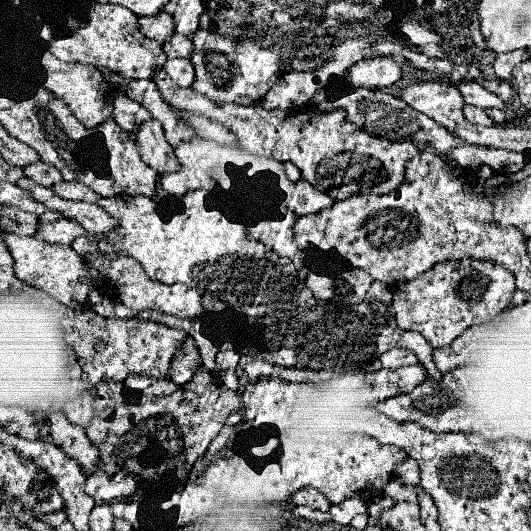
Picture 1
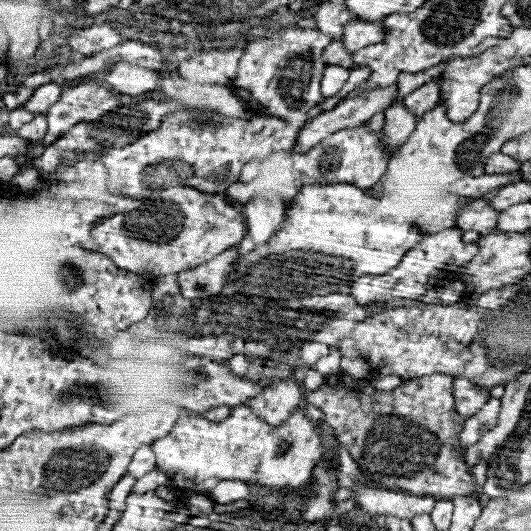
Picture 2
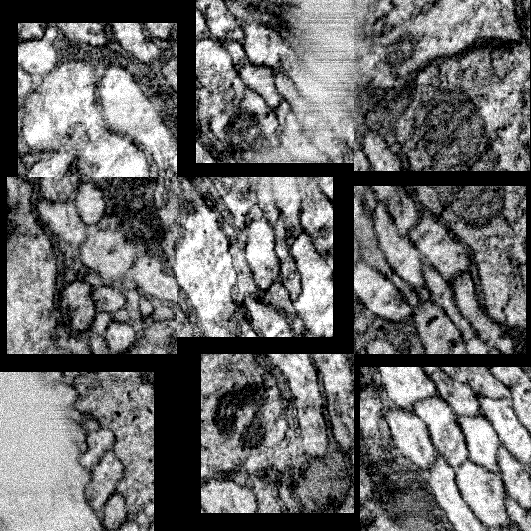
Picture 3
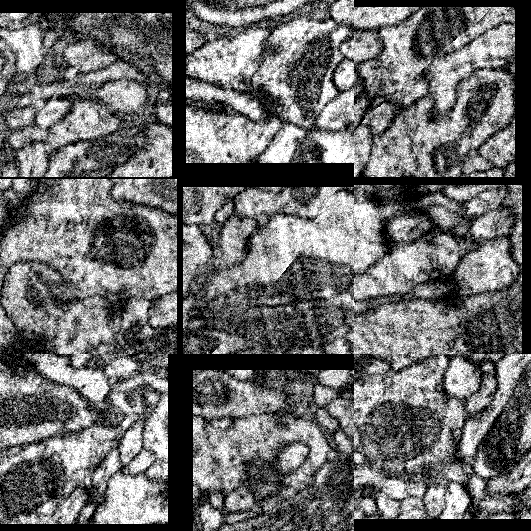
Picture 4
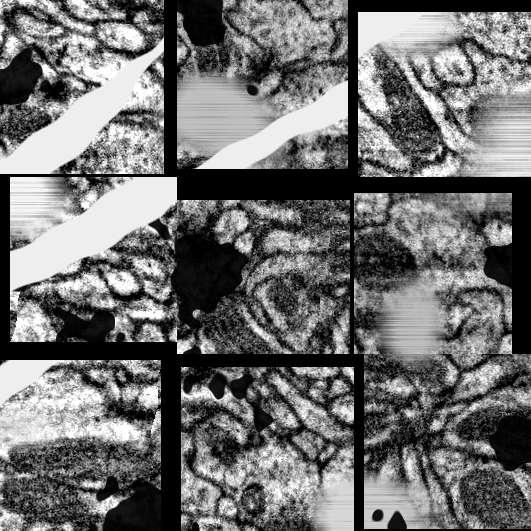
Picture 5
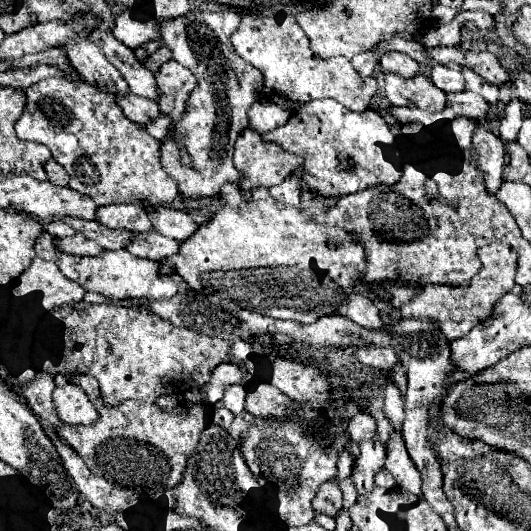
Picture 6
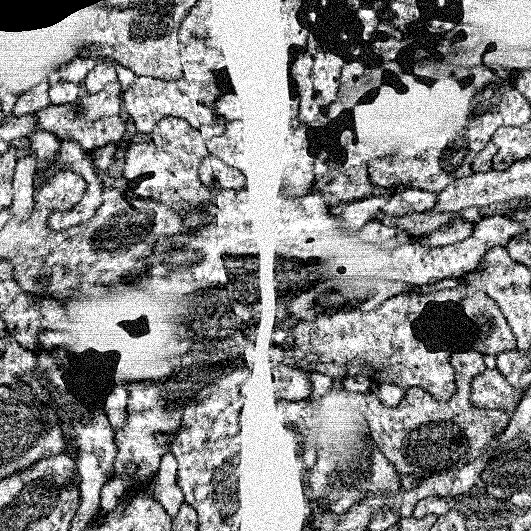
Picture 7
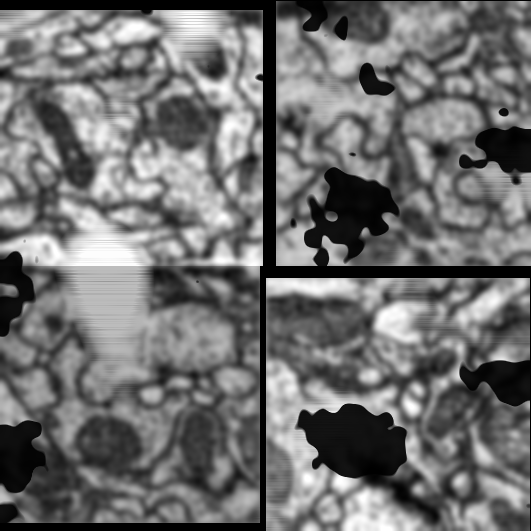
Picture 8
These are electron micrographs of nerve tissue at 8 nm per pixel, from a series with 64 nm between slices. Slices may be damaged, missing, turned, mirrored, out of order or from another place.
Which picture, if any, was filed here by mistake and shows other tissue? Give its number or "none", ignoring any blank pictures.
3

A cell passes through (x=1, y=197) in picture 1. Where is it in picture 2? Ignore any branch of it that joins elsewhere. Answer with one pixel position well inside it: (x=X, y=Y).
(x=522, y=192)

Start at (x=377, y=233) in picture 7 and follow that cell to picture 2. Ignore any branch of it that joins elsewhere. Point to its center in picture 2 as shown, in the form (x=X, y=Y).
(x=436, y=218)

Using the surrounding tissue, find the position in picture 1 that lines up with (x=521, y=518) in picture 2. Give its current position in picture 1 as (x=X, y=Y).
(x=26, y=526)

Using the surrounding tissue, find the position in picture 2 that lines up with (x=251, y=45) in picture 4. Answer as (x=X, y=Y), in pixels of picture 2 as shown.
(x=238, y=53)

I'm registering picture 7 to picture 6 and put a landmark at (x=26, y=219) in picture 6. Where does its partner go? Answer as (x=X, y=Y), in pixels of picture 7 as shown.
(x=513, y=204)

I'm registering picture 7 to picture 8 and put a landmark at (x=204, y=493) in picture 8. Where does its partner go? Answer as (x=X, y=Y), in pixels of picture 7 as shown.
(x=352, y=496)

